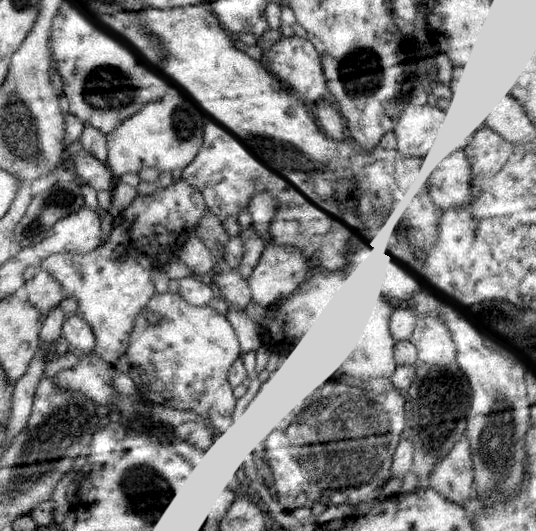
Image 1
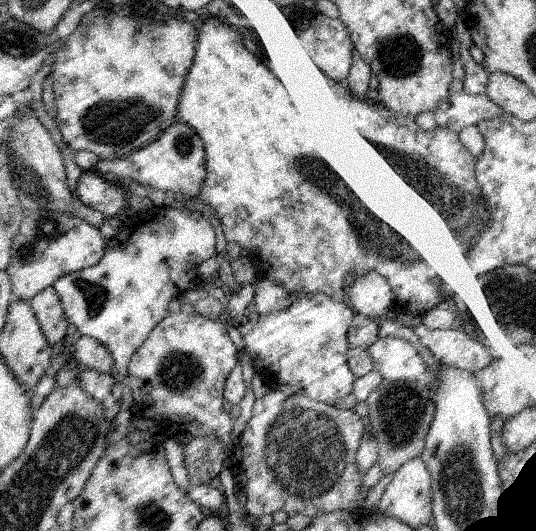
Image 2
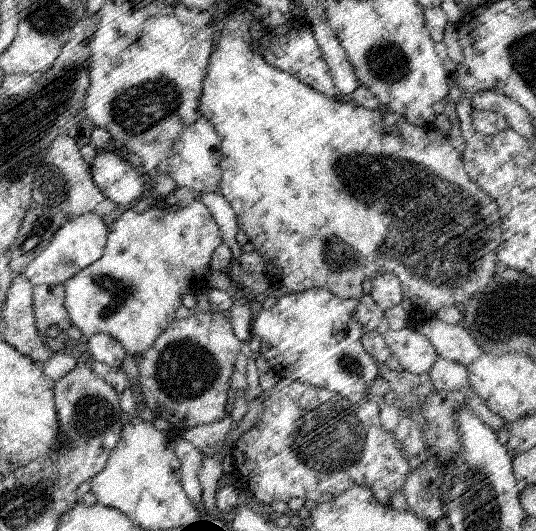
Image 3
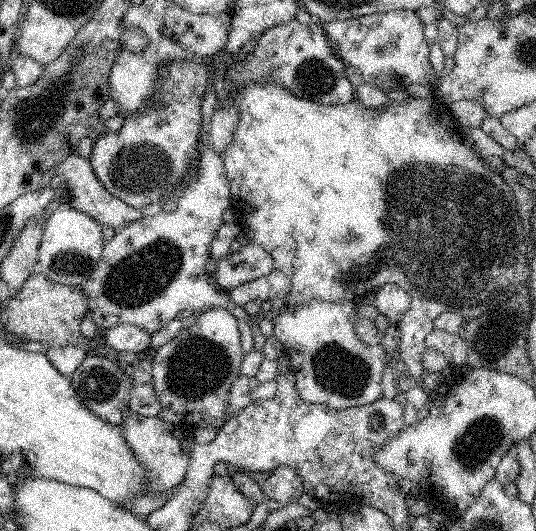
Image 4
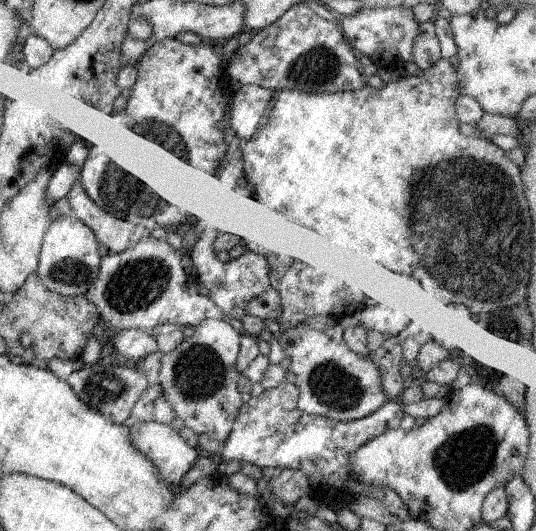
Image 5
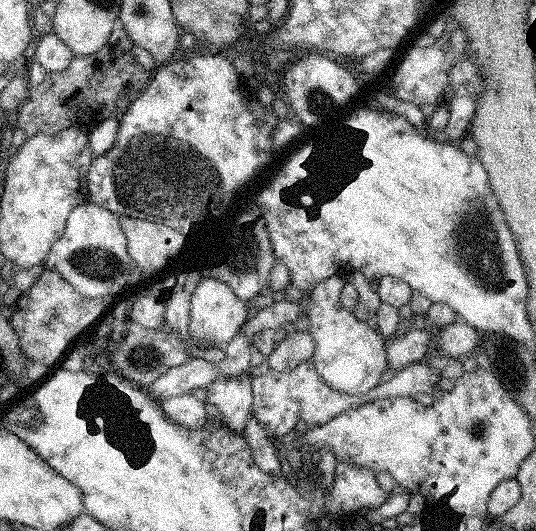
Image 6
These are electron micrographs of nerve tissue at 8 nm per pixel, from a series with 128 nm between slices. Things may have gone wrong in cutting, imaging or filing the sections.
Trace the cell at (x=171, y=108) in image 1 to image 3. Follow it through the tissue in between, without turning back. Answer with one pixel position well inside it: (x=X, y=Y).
(x=194, y=164)

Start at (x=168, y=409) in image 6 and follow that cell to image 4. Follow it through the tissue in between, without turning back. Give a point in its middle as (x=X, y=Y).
(x=162, y=449)

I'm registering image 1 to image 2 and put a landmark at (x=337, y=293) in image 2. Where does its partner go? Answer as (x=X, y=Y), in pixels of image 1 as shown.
(x=348, y=266)

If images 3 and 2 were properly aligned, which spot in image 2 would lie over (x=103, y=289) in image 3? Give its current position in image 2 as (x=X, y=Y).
(x=100, y=291)

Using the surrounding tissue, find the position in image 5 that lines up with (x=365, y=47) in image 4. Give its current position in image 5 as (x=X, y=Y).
(x=372, y=32)

